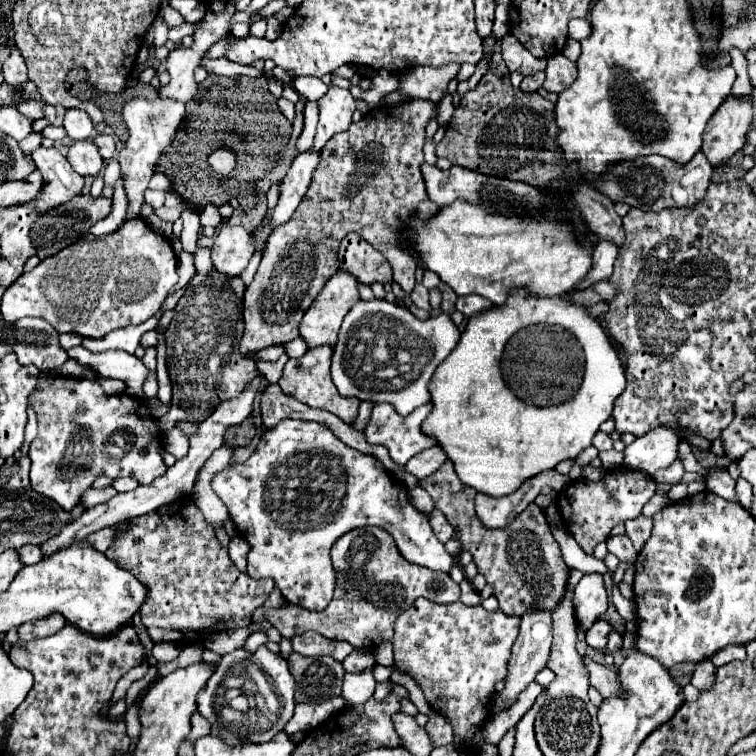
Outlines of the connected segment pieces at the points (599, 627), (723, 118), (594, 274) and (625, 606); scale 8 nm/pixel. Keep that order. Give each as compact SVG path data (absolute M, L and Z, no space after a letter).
M596 620L592 624L592 628L586 632L586 642L590 648L594 650L604 650L606 648L606 642L608 642L608 634L612 630L612 624L606 622L606 620Z
M728 96L722 102L722 106L714 112L714 116L708 120L706 130L704 130L704 140L702 140L702 152L706 154L708 162L714 168L724 166L738 150L744 148L744 144L746 144L746 132L748 132L748 128L752 124L752 116L754 116L754 108L752 108L750 98L740 100L740 98Z
M600 240L594 248L594 258L592 258L592 268L590 268L590 274L586 274L586 278L582 280L582 286L574 286L576 290L584 290L588 288L590 284L594 282L600 282L600 280L608 280L610 274L612 274L612 266L614 266L614 260L616 260L616 254L618 254L618 246L606 242L606 240Z
M614 581L613 585L612 602L614 602L616 610L620 612L620 616L622 616L624 620L634 620L634 618L636 618L636 606L634 606L634 602L632 602L632 600L626 600L626 598L620 594L618 585Z

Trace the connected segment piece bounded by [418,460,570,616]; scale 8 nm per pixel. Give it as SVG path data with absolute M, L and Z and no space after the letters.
M450 460L434 474L418 480L418 486L422 486L432 496L434 506L444 512L446 520L456 530L462 550L472 554L478 572L492 586L492 594L498 598L500 610L506 616L522 616L530 606L542 606L542 610L554 610L554 606L558 606L558 598L566 594L566 574L570 574L570 568L562 558L544 512L536 504L530 504L506 528L488 530L478 522L474 512L476 490L470 490L470 486L458 480Z

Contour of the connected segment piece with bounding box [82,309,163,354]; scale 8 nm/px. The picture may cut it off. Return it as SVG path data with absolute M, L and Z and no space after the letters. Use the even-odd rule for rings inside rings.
M161 309L152 317L152 320L140 324L140 326L128 326L128 328L120 328L120 330L112 330L106 338L102 340L92 340L84 338L82 344L91 352L103 352L106 350L124 350L128 354L134 354L134 350L138 348L140 344L140 336L146 332L146 330L152 330L156 328L156 324L163 312Z

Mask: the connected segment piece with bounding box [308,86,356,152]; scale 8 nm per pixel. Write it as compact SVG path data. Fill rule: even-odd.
M330 86L326 96L322 96L318 104L320 104L320 122L316 128L314 144L308 148L308 152L322 150L324 144L334 134L346 132L352 122L352 114L356 110L356 100L350 96L350 92L336 86Z

